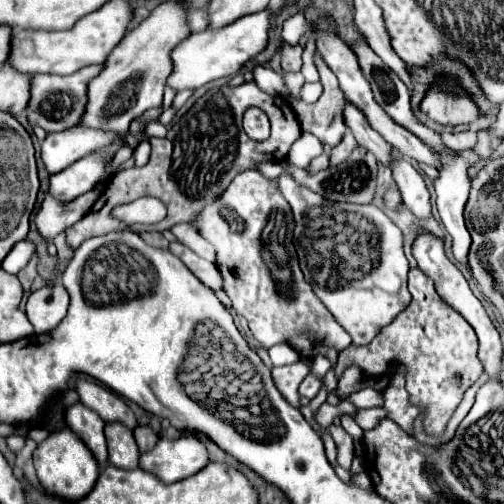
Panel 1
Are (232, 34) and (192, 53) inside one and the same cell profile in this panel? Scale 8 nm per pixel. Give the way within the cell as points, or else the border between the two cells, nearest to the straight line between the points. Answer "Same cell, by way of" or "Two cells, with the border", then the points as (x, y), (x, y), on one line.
Same cell, by way of (213, 52)

